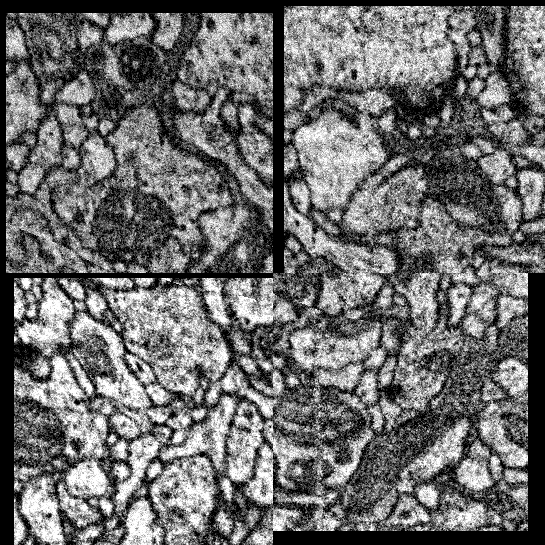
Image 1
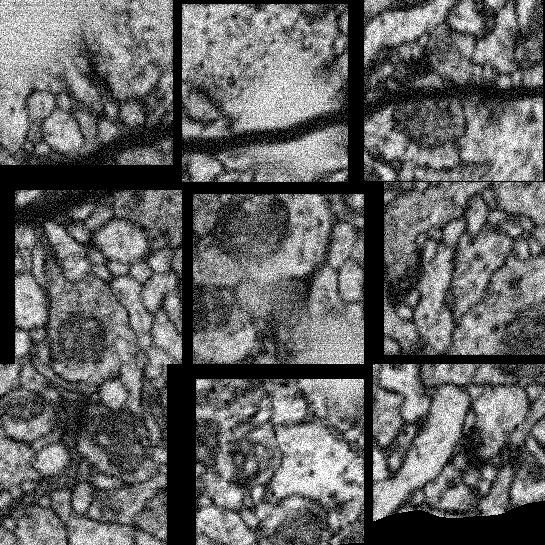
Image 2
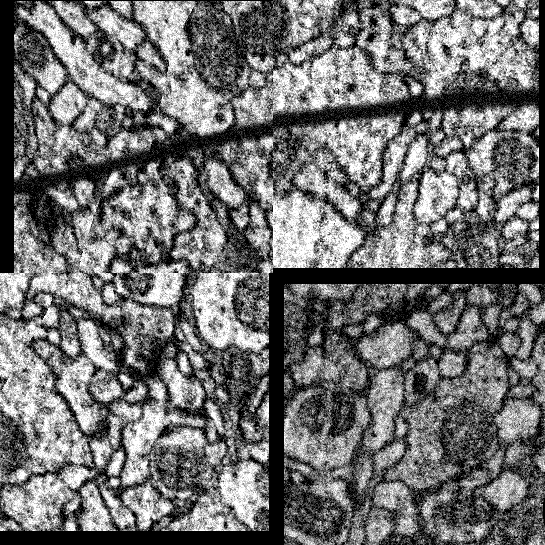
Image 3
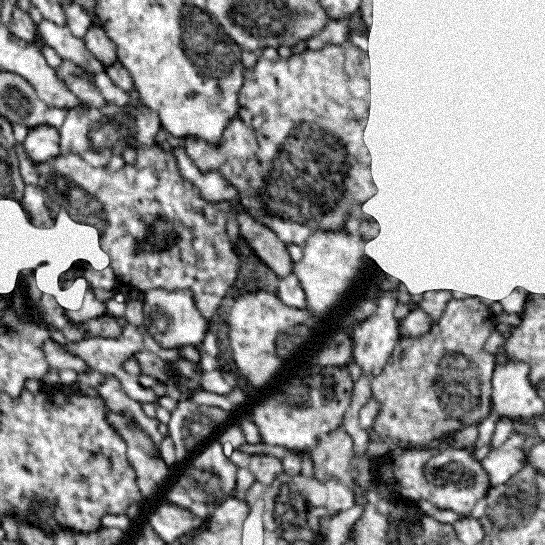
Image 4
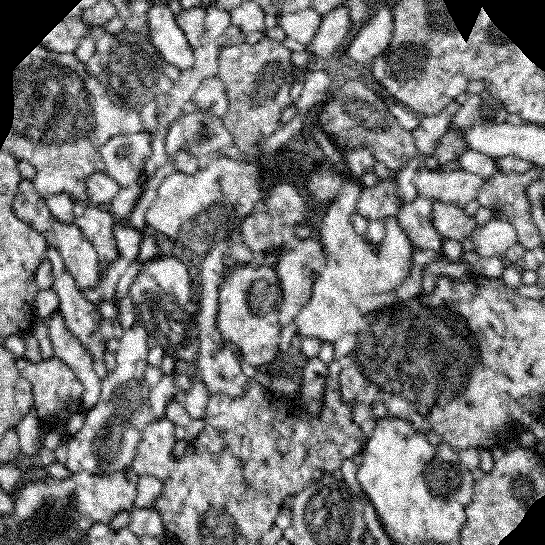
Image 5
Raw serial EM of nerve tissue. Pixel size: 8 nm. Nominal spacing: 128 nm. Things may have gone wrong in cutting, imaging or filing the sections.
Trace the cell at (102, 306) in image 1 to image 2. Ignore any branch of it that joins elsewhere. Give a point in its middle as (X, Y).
(435, 321)

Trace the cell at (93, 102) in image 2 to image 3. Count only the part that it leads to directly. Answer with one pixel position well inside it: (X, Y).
(385, 210)

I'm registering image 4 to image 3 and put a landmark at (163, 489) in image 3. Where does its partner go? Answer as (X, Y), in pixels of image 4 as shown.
(182, 499)

